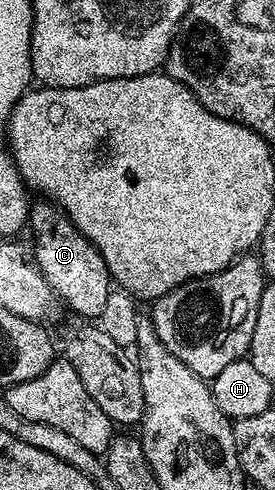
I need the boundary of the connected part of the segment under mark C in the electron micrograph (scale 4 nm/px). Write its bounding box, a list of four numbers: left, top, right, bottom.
[28,199,112,319]

